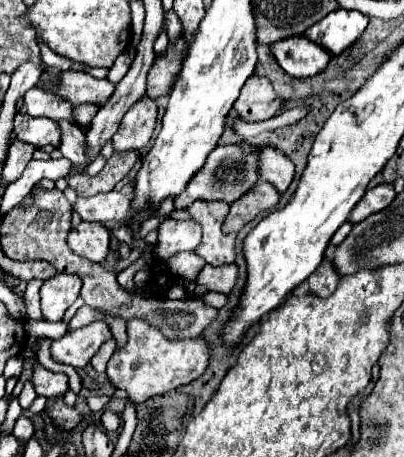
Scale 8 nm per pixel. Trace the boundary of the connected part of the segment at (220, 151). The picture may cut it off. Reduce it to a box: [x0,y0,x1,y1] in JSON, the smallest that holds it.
[175,145,259,209]

